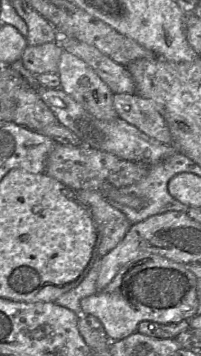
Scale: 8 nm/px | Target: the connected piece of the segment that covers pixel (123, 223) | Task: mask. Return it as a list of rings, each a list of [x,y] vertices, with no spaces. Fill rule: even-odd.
[[[83,189],[76,193],[78,199],[89,208],[99,229],[98,256],[103,257],[121,242],[132,224],[101,190]]]

